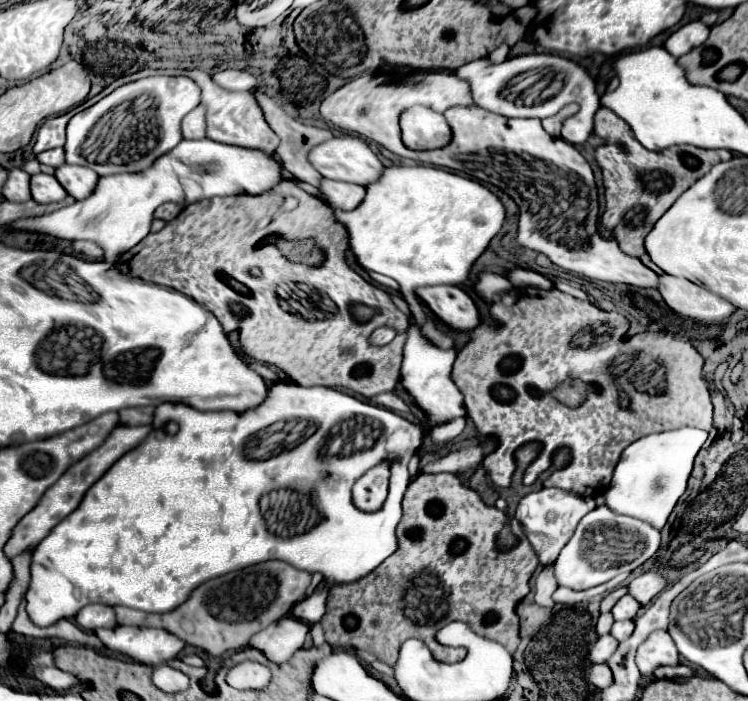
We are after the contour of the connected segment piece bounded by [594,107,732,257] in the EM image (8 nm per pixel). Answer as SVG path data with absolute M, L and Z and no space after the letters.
M602 107L596 113L594 133L606 141L606 145L594 149L594 157L604 175L602 181L606 199L606 209L602 211L600 223L604 229L612 231L622 251L634 257L646 253L644 251L646 233L662 217L662 213L676 201L676 197L684 189L688 189L696 179L708 173L708 169L714 163L732 157L732 153L724 149L710 151L694 145L674 145L658 153L652 153L636 141L634 133L630 131L630 125L612 111L608 111L606 107Z

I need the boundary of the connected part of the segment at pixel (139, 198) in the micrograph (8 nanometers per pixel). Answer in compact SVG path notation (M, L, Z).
M210 139L200 141L182 141L174 151L156 159L154 165L142 173L120 173L100 177L94 193L82 201L74 201L58 211L18 219L6 229L10 231L28 231L52 235L68 241L94 241L104 249L104 259L116 263L122 253L140 243L152 227L154 211L166 201L184 201L184 187L180 179L194 179L202 185L202 195L206 197L226 197L226 195L262 195L282 181L282 167L270 155L262 151L250 151L244 147L232 147L216 143Z

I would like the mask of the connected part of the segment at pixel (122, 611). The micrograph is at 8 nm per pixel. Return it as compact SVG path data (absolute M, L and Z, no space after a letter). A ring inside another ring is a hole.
M266 561L198 585L190 593L190 599L174 611L146 613L128 607L114 607L114 613L122 625L160 627L178 635L188 645L194 645L214 657L222 657L228 651L242 651L244 643L254 633L288 615L290 607L306 597L310 577L310 573L298 571L288 563Z

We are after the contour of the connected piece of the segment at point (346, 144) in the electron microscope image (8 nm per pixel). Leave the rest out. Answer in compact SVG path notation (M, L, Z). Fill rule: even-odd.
M354 135L332 137L326 143L320 143L318 147L314 147L314 151L310 151L310 163L322 177L346 181L346 183L358 183L364 187L368 183L372 183L374 179L378 179L378 175L382 173L382 167L384 167L380 163L380 159L374 155L374 151L368 147L368 143Z

